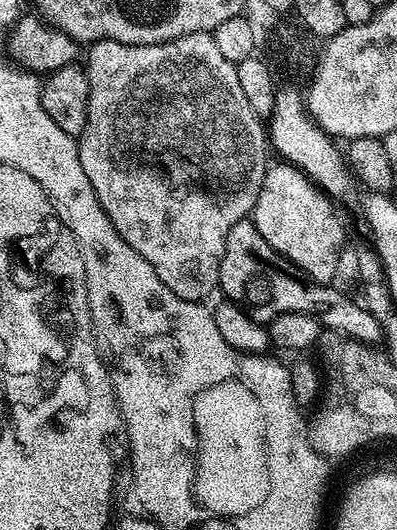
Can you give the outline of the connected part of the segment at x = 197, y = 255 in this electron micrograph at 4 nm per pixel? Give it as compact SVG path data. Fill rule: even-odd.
M209 31L188 33L167 43L148 45L128 45L120 41L102 39L99 43L89 44L87 51L90 52L87 55L85 52L84 55L84 63L86 59L84 76L89 87L86 124L76 142L80 165L84 169L85 176L88 177L88 185L92 185L104 213L108 213L119 237L128 245L132 245L132 249L136 249L136 253L140 253L140 257L144 257L144 261L152 265L152 269L156 269L160 281L164 281L164 285L168 285L168 289L176 293L176 297L184 297L184 301L193 303L206 301L206 298L218 287L220 261L224 257L228 229L232 229L236 221L247 218L253 212L262 184L262 171L254 160L254 134L258 131L260 116L252 113L248 100L244 98L244 92L240 90L237 66L232 61L228 61L228 57L223 57L216 46L213 34Z

